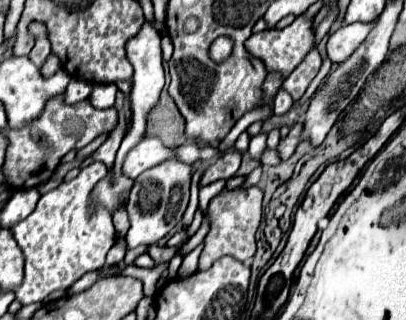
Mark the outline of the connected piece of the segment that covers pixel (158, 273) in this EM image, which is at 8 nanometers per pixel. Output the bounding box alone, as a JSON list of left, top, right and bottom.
[132,263,168,297]

